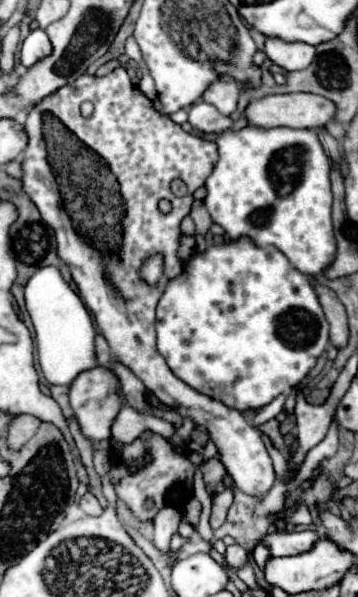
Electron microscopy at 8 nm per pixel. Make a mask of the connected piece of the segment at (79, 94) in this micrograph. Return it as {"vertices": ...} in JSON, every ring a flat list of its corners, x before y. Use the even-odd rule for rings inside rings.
{"vertices":[[116,68,106,76,84,74,76,82,66,84,52,96,40,100,36,108,30,110,24,128,28,134,28,148,22,154,22,188,36,204,41,221,54,231,58,258,68,264,72,278,78,284,78,294,88,310,94,314,96,324,102,336,108,340,112,354,118,362,128,366,164,406,170,406,182,418,190,418,198,430,208,434,208,438,216,444,220,452,220,462,232,476,236,488,252,496,264,496,272,488,276,476,258,428,254,428,242,412,232,410,222,402,196,392,178,376,174,376,166,360,156,350,154,308,164,292,166,282,176,278,184,270,184,264,180,264,180,256,176,256,182,232,180,222,186,214,190,214,192,192,204,186,218,160,216,144,200,136,188,134,170,118,160,116,154,110,152,100,148,100,130,82,130,76,124,68],[86,100,94,104,94,114,88,120,80,114,80,104],[44,114,60,118,70,132,82,138,82,142,108,164,120,184,120,196,126,214,122,220,122,246,112,256,92,238,80,236,70,216,62,208,60,190,48,164,46,142,42,136],[176,178,180,178,188,186,188,196,176,198,172,194,170,184],[162,198,168,198,172,202,172,210,168,214,158,210,158,202],[156,252,164,254,164,276,160,278,158,286,152,288,138,278,138,268,144,258]]}

